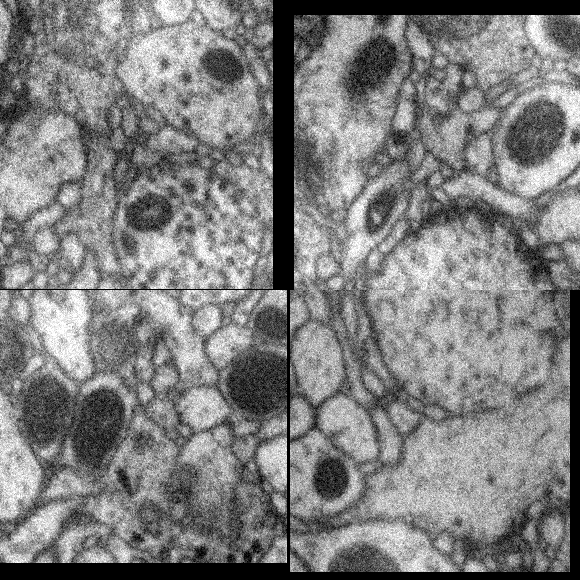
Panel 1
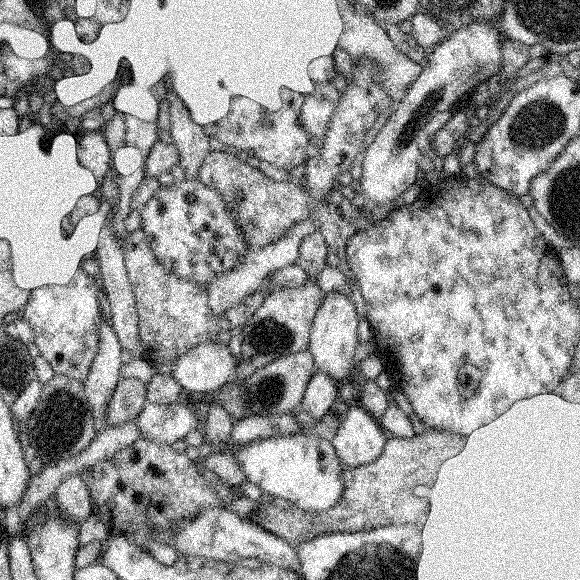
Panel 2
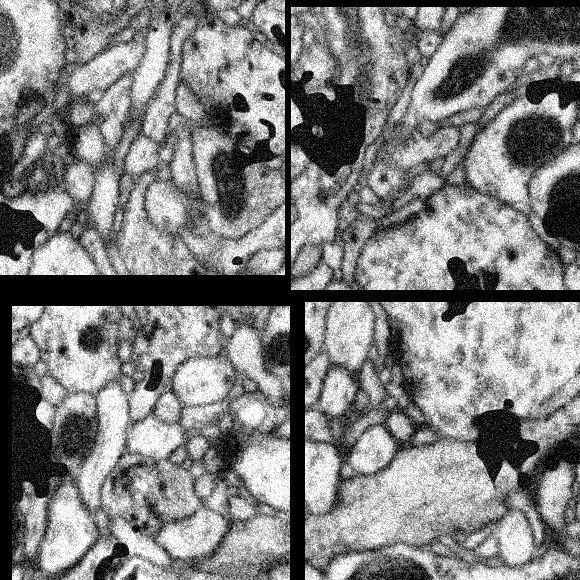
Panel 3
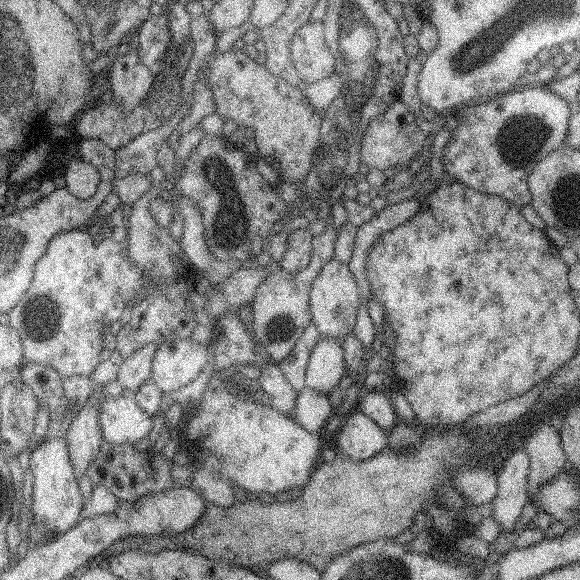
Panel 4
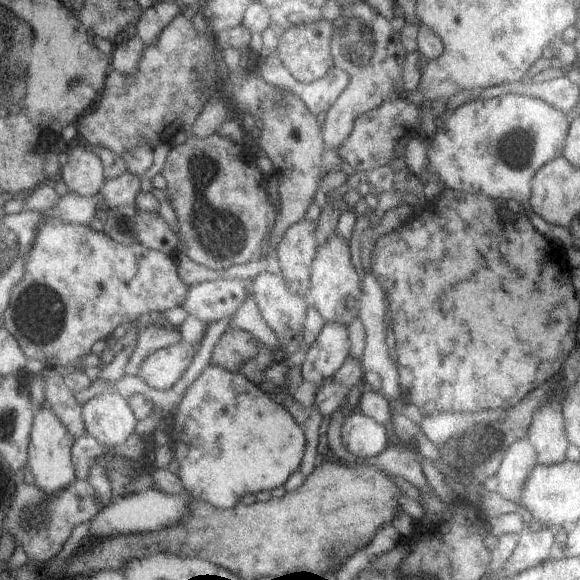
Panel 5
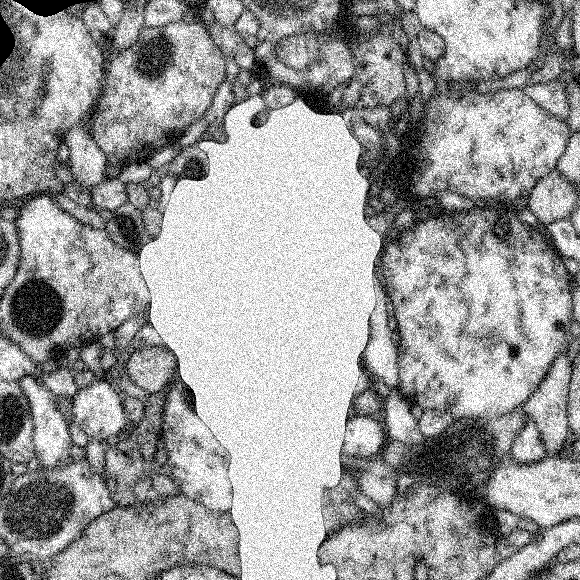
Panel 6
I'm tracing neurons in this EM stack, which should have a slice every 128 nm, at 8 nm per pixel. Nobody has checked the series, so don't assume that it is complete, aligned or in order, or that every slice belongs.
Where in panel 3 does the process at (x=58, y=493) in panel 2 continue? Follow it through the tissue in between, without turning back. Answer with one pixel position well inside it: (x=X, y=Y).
(x=113, y=403)

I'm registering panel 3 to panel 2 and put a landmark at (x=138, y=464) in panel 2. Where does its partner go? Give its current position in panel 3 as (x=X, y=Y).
(x=150, y=479)

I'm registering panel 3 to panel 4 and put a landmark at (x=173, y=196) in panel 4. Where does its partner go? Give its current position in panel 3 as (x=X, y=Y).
(x=168, y=181)

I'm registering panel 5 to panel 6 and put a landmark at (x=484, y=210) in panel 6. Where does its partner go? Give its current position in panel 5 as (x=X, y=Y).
(x=484, y=210)

